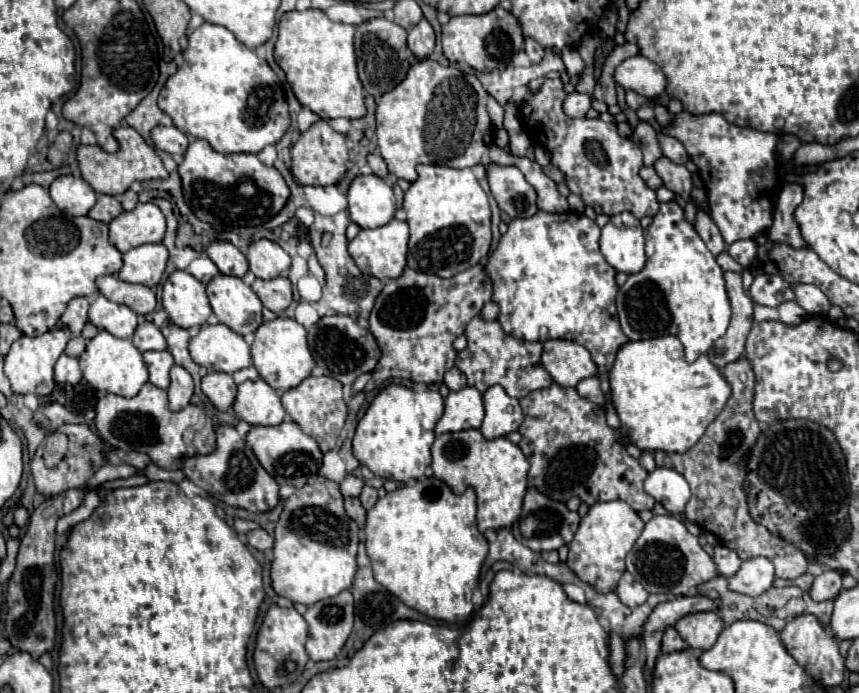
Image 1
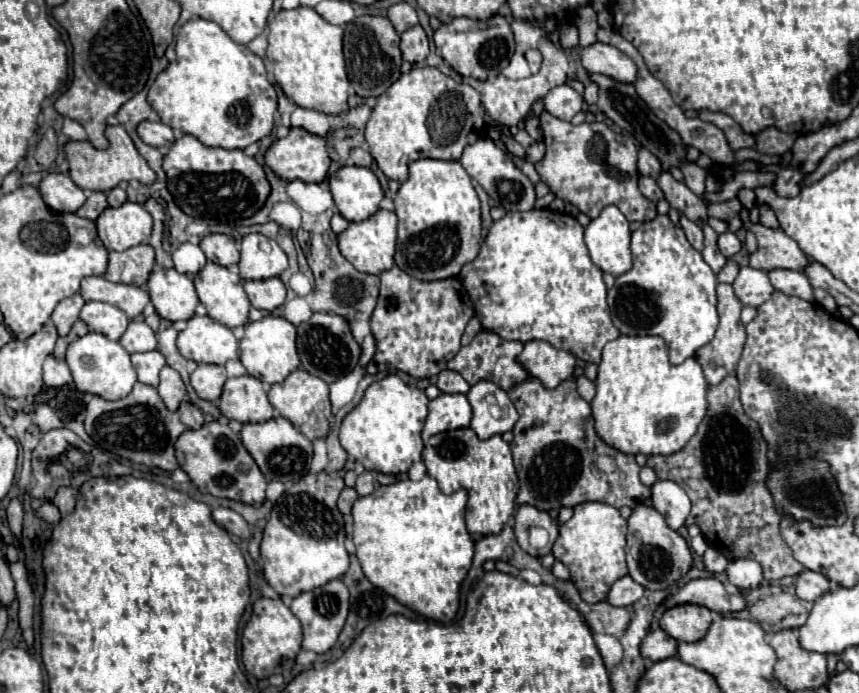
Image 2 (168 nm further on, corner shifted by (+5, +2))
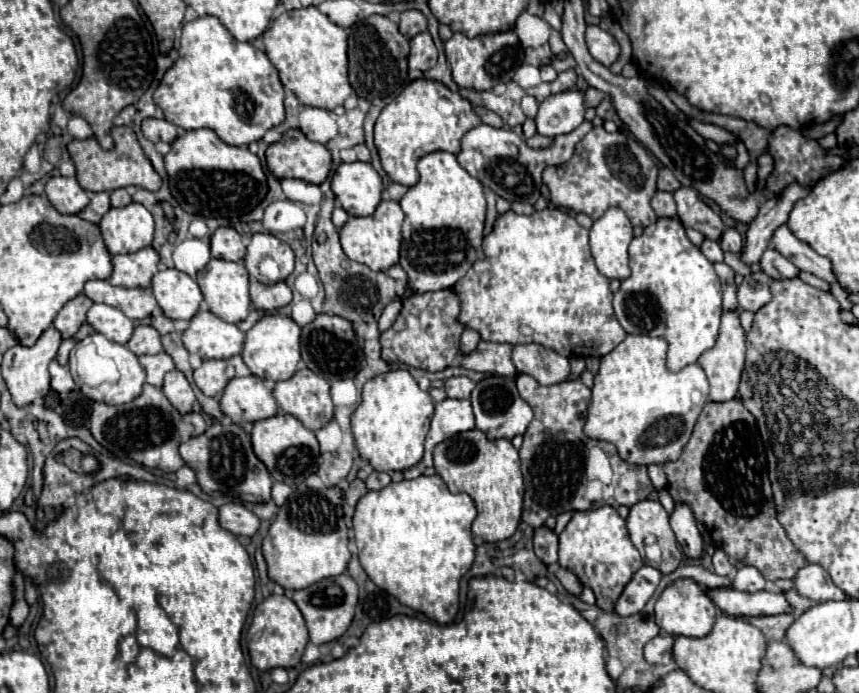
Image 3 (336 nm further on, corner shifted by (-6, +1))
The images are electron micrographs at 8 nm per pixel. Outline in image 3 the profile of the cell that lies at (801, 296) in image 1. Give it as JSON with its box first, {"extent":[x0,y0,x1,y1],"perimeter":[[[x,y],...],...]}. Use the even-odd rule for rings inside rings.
{"extent":[761,247,799,279],"perimeter":[[[767,247],[765,253],[761,255],[761,271],[765,271],[771,279],[787,279],[787,277],[797,277],[799,269],[795,269],[795,265],[791,265],[791,261],[787,261],[787,257],[783,257],[779,251]]]}

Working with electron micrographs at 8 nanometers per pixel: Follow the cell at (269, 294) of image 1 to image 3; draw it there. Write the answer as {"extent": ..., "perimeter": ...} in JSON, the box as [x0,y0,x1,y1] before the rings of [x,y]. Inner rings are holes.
{"extent":[249,281,291,311],"perimeter":[[[251,281],[249,293],[255,309],[263,309],[263,311],[275,311],[291,303],[291,289],[283,281],[271,283],[271,285]]]}

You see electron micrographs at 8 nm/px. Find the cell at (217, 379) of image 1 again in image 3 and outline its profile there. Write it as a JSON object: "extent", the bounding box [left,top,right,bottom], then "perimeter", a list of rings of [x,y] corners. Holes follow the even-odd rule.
{"extent":[193,359,235,397],"perimeter":[[[205,359],[203,365],[193,371],[195,385],[209,397],[219,395],[231,377],[235,377],[235,369],[227,359]]]}

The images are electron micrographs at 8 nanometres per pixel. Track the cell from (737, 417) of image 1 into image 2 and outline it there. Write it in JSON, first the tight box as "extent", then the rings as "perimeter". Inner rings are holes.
{"extent":[648,374,804,580],"perimeter":[[[734,374],[726,376],[720,384],[708,388],[708,412],[698,426],[698,432],[692,436],[692,440],[676,454],[670,456],[648,456],[648,466],[656,472],[660,480],[676,480],[680,484],[690,500],[692,500],[692,512],[686,520],[686,526],[698,524],[706,542],[716,548],[718,552],[724,552],[728,560],[738,558],[752,558],[760,562],[764,578],[766,580],[780,580],[784,576],[798,576],[804,566],[794,560],[788,544],[784,542],[780,534],[780,516],[776,516],[776,508],[772,508],[772,498],[768,496],[768,490],[764,488],[764,480],[768,474],[768,458],[766,458],[766,440],[760,434],[758,424],[746,416],[742,410],[740,394],[738,394],[738,378]]]}

